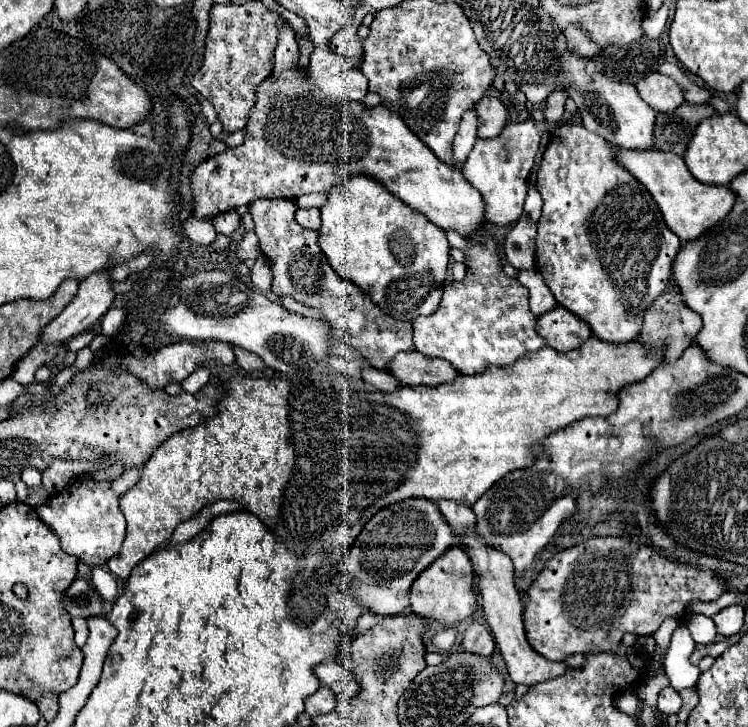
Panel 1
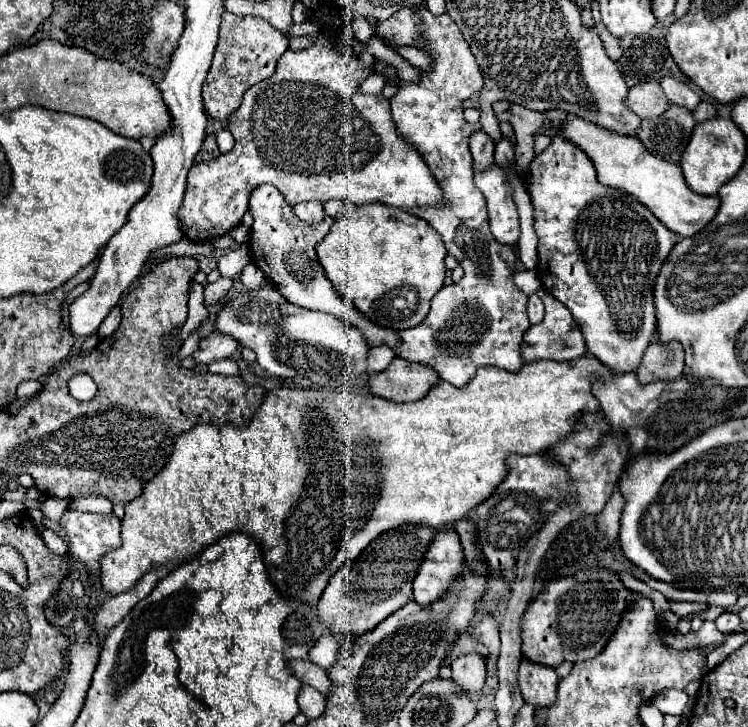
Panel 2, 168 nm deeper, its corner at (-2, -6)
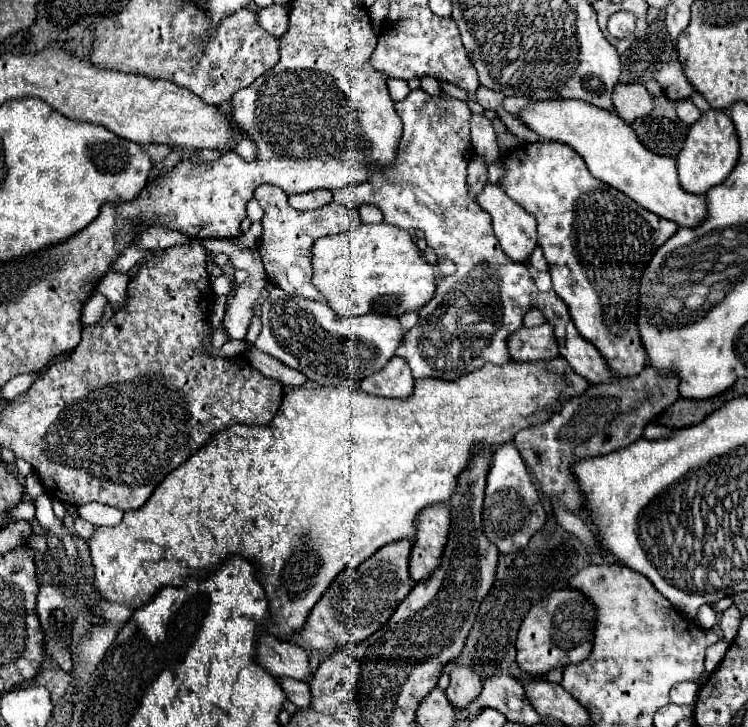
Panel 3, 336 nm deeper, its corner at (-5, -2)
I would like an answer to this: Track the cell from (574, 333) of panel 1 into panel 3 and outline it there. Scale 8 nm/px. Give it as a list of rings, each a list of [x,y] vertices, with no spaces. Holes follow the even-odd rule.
[[[552,326],[520,328],[508,336],[508,350],[514,362],[538,362],[558,356],[558,342],[552,336]]]

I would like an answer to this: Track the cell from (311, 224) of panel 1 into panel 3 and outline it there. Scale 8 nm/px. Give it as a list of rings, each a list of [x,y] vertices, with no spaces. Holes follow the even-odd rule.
[[[314,190],[314,192],[304,192],[304,194],[292,194],[288,196],[288,202],[296,210],[316,210],[322,208],[324,204],[332,202],[332,192],[330,190]]]

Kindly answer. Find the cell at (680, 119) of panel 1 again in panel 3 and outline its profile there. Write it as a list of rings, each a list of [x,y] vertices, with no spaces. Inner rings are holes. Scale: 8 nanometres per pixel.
[[[664,94],[654,96],[654,108],[648,116],[632,124],[638,140],[654,154],[676,156],[684,144],[688,126],[676,116],[676,104]]]

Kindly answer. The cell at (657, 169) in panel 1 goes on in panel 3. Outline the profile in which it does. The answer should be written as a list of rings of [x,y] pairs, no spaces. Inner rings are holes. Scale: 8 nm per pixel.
[[[538,100],[520,110],[518,118],[542,140],[554,140],[572,146],[584,158],[594,178],[624,192],[628,198],[660,218],[668,218],[678,226],[698,226],[698,222],[706,216],[704,196],[688,194],[680,188],[676,160],[662,158],[646,150],[634,136],[630,124],[622,122],[622,118],[614,116],[614,112],[594,108],[592,104],[580,100]]]

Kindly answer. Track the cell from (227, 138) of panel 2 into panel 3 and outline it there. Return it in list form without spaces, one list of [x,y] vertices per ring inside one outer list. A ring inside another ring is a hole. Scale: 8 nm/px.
[[[242,138],[236,146],[234,146],[234,152],[238,154],[238,156],[242,156],[244,160],[248,158],[248,160],[254,160],[256,158],[256,146],[254,146],[254,142],[250,140],[250,138]]]

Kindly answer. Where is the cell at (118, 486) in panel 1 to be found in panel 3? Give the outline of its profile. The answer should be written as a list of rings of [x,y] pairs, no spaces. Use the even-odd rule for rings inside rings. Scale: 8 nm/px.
[[[92,502],[79,507],[78,514],[96,527],[114,527],[120,524],[124,512],[108,505]]]

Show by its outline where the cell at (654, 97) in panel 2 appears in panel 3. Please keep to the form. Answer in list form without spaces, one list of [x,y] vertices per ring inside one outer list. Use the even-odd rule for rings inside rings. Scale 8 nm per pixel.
[[[616,84],[612,92],[614,112],[624,122],[634,122],[636,118],[648,116],[654,102],[642,84]]]

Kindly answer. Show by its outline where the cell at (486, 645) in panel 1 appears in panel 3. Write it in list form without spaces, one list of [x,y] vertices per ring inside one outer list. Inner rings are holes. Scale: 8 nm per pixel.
[[[454,668],[450,672],[450,686],[446,688],[446,698],[454,708],[466,708],[482,692],[482,680],[474,668]]]

